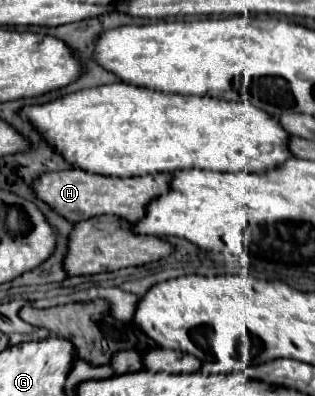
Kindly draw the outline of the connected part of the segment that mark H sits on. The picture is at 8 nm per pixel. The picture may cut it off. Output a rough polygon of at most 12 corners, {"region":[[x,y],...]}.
{"region":[[44,173],[32,195],[70,223],[116,215],[138,223],[170,189],[168,173]]}

